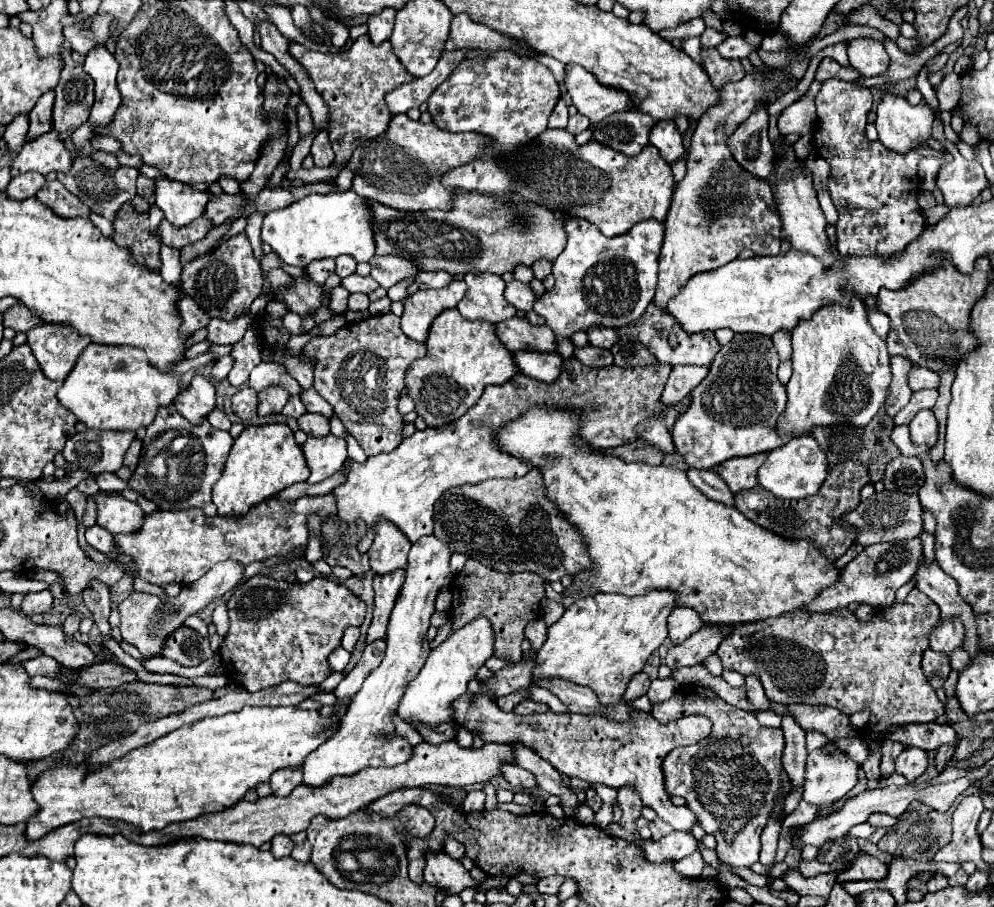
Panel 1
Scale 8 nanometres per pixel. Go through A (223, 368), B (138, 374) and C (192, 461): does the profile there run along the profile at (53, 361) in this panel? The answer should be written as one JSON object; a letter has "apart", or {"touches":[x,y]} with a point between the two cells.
{"A":"apart","B":{"touches":[76,361]},"C":"apart"}

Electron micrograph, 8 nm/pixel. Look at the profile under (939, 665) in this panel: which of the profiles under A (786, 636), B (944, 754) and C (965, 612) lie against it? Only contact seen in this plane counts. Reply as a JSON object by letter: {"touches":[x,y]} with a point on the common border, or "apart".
{"A":{"touches":[924,672]},"B":"apart","C":"apart"}

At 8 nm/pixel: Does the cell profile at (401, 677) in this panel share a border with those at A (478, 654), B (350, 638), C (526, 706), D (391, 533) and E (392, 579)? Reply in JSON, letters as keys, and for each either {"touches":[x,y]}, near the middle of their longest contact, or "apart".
{"A":{"touches":[412,679]},"B":"apart","C":"apart","D":{"touches":[407,555]},"E":{"touches":[394,602]}}

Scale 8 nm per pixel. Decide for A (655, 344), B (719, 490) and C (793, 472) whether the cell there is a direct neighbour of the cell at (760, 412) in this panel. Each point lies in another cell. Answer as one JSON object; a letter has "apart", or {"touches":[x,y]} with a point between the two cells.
{"A":{"touches":[715,355]},"B":{"touches":[700,469]},"C":{"touches":[777,447]}}

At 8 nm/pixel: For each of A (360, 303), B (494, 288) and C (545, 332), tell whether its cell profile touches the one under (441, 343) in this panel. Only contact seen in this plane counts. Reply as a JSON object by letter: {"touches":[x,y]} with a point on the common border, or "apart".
{"A":"apart","B":{"touches":[473,319]},"C":{"touches":[500,340]}}

